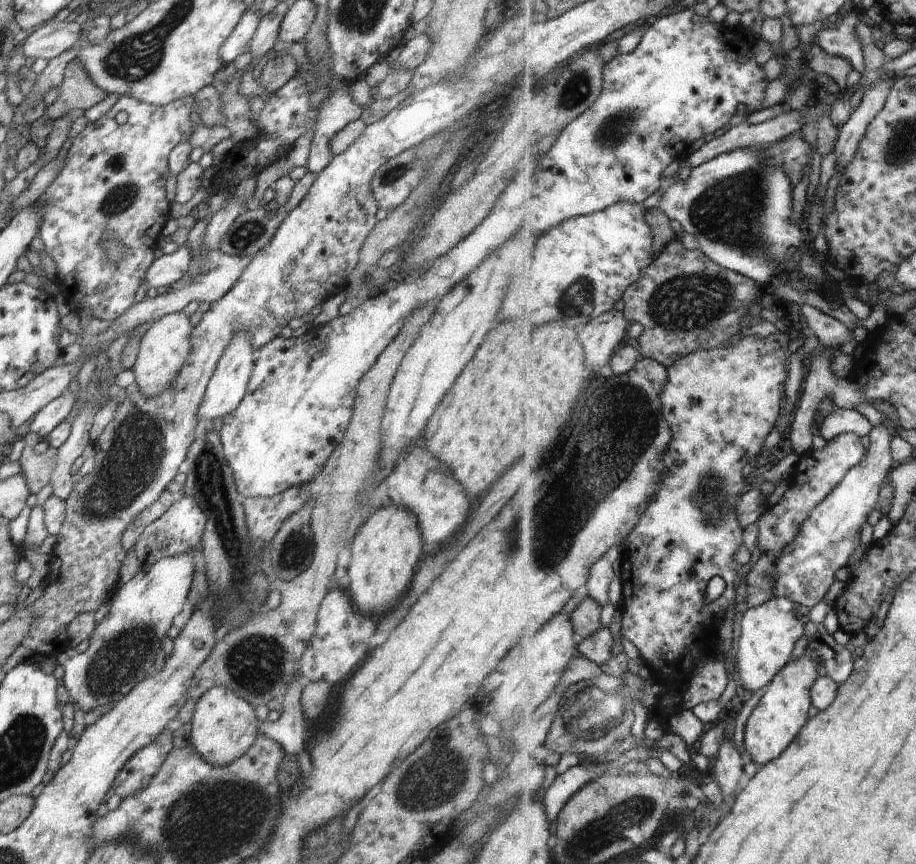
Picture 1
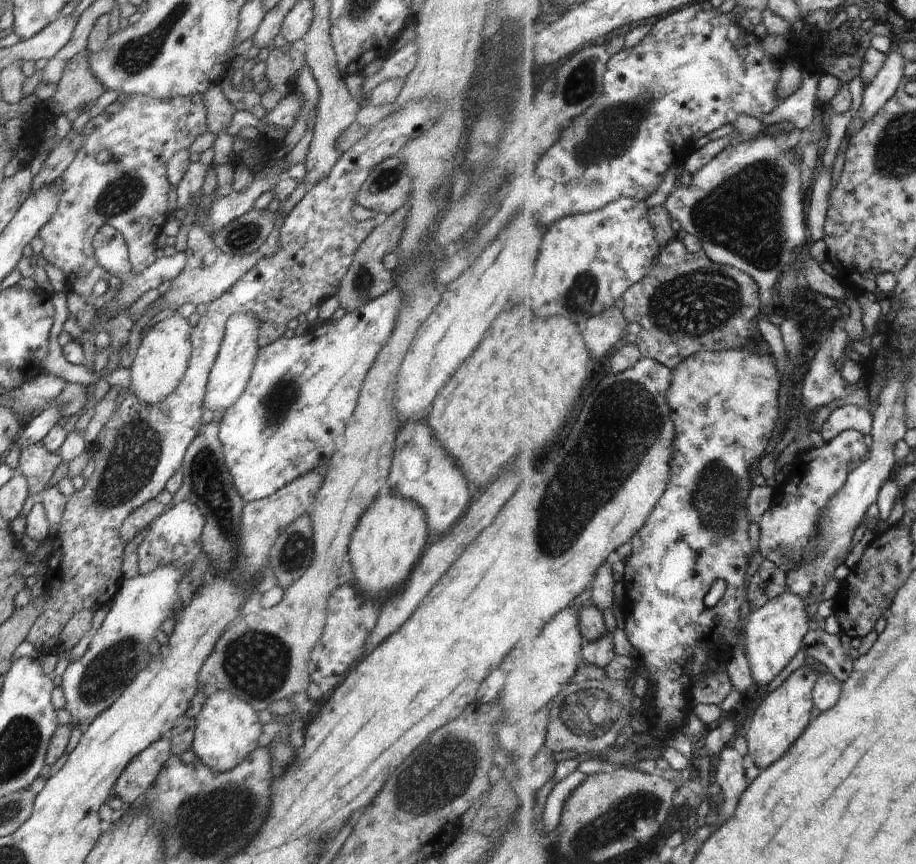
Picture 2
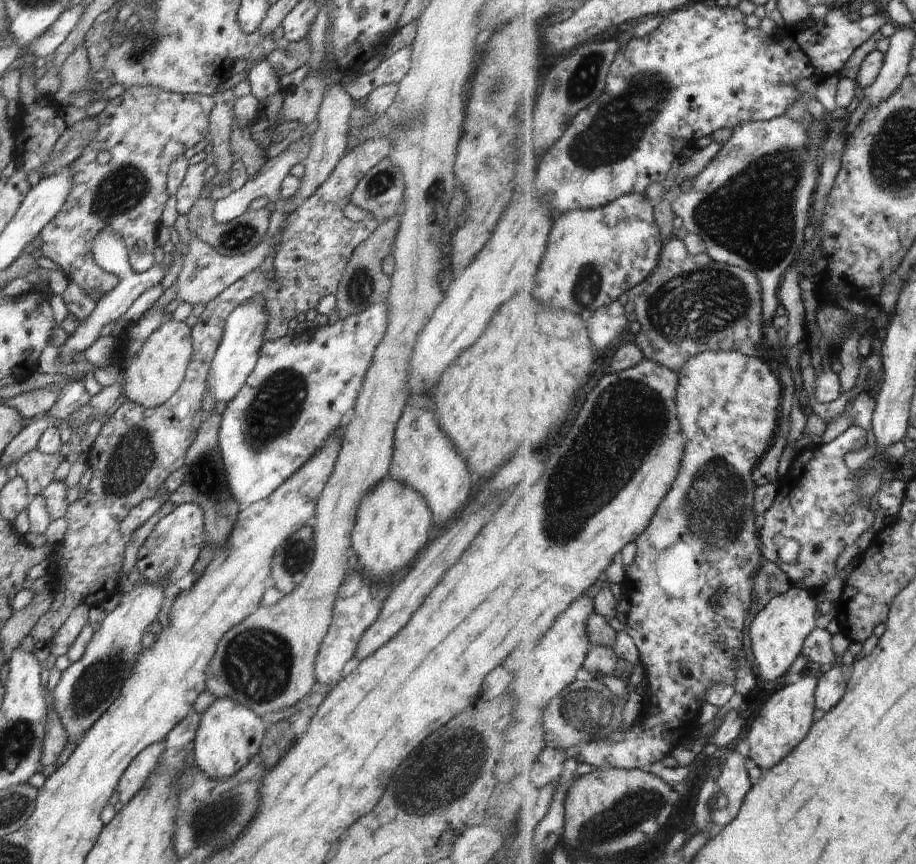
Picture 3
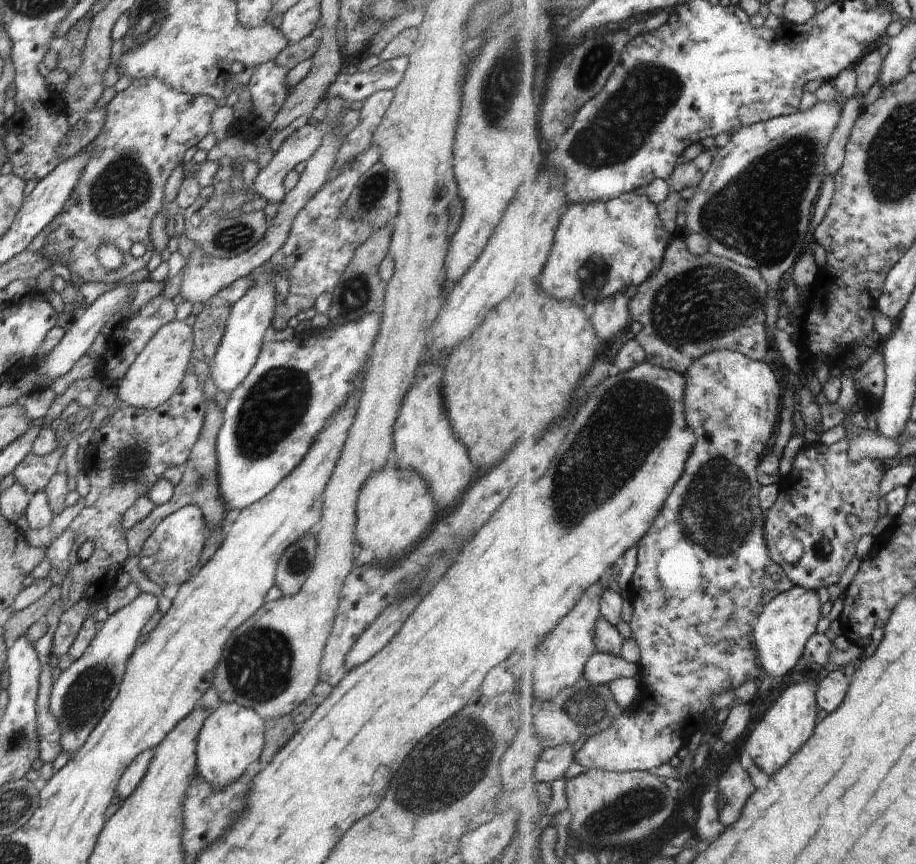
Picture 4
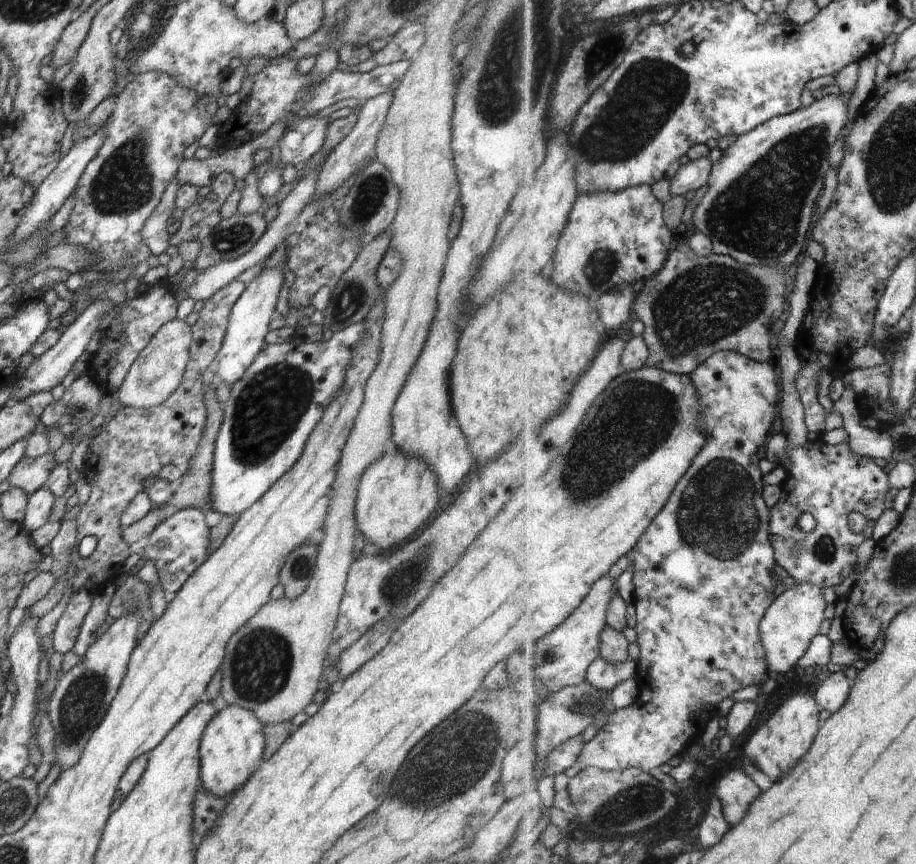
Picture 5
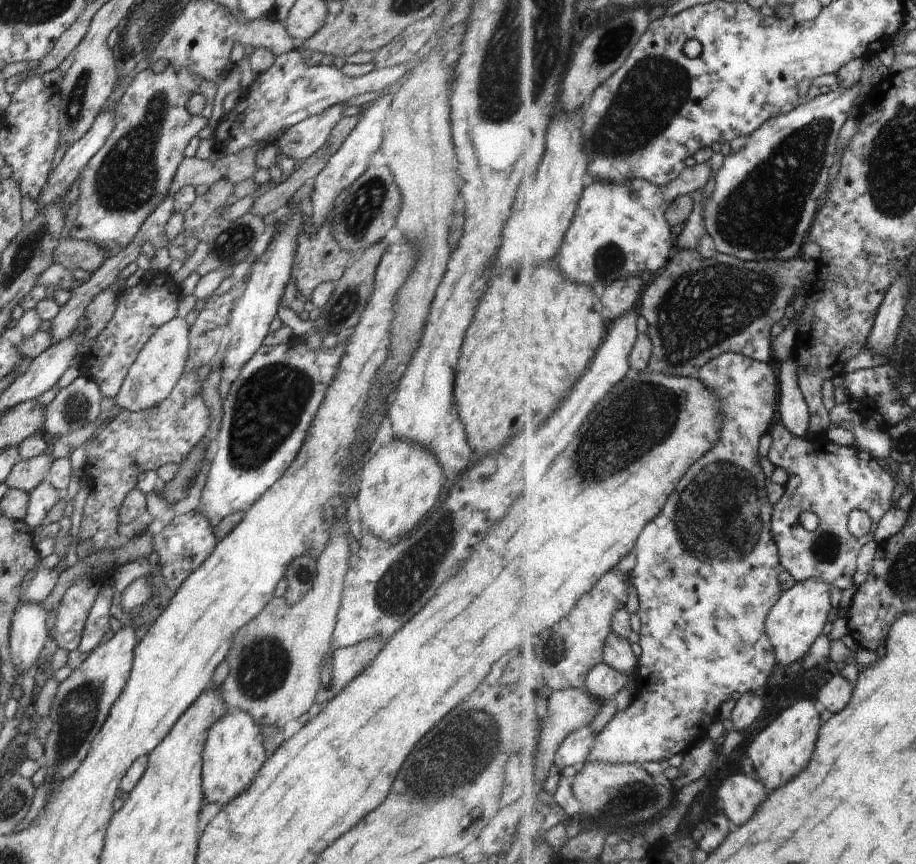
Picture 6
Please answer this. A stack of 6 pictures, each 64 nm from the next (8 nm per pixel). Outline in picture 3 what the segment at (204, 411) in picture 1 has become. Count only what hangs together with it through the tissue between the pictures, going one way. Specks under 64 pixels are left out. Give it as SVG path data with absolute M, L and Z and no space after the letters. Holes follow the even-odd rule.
M255 301L239 305L229 316L223 331L223 336L211 363L207 379L207 400L210 406L217 402L228 405L243 388L246 380L254 371L263 344L263 333L268 316L263 312L263 305Z

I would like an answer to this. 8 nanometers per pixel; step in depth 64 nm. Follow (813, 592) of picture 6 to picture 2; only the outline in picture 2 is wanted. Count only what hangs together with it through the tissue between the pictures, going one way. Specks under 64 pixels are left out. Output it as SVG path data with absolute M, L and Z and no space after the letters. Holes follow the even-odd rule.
M788 591L768 602L763 608L750 613L747 618L744 646L754 684L768 685L788 669L788 664L800 652L804 638L812 628L810 622L813 619L814 608L806 605L800 596Z

